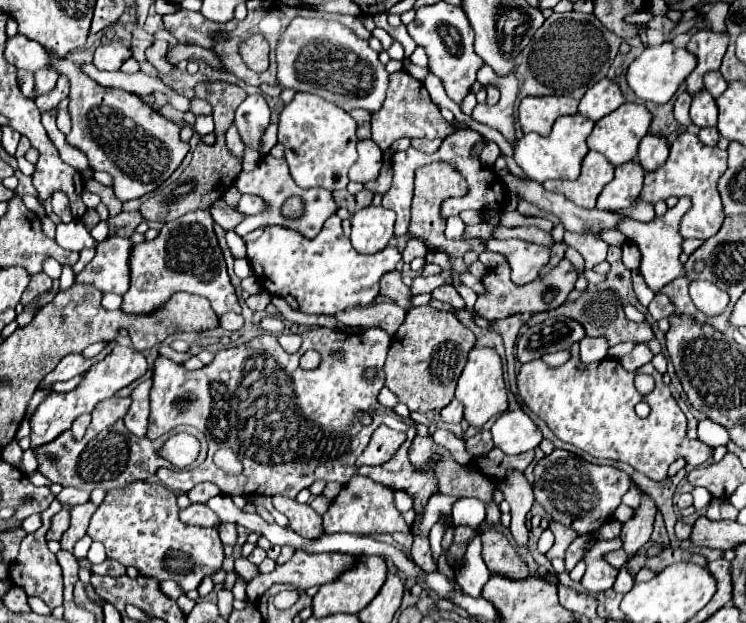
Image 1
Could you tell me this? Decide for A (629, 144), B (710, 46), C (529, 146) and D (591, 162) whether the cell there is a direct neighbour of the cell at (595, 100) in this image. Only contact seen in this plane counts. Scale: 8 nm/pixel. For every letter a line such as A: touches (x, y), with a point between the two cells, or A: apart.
A: touches (610, 112)
B: apart
C: touches (586, 117)
D: apart

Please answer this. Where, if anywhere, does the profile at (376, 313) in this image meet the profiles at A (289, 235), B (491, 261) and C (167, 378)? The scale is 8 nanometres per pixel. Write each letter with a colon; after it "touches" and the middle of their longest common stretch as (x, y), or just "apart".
A: touches (353, 307)
B: apart
C: touches (380, 328)

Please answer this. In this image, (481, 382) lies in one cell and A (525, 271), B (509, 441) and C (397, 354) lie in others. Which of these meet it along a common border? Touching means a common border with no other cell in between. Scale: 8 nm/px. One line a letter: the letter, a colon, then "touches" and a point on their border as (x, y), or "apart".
A: apart
B: touches (498, 415)
C: touches (462, 371)

